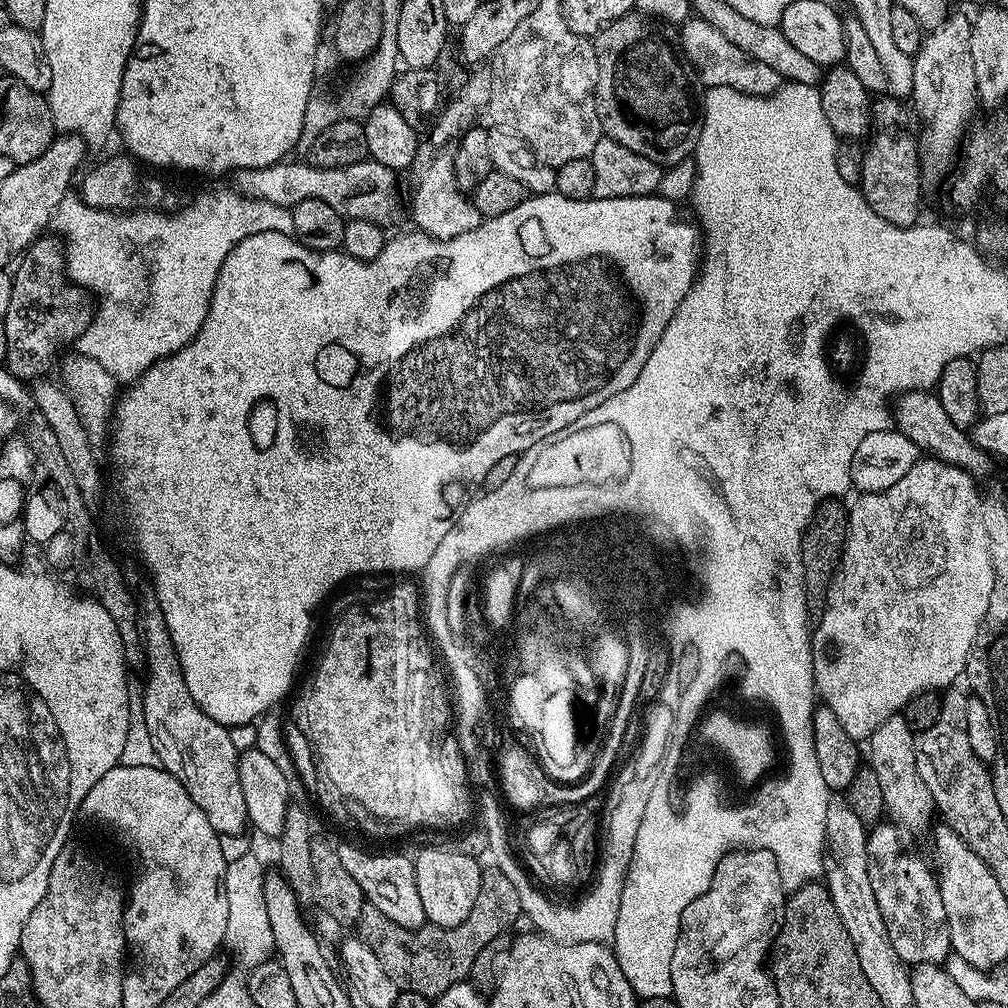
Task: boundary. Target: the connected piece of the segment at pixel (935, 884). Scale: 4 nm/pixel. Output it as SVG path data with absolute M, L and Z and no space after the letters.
M884 823L871 825L866 854L870 887L874 889L874 898L877 899L890 944L899 956L906 958L909 965L924 964L928 956L937 956L941 962L947 961L952 952L952 943L937 873L927 859L924 861L916 856L916 844L912 841L910 829L900 824Z

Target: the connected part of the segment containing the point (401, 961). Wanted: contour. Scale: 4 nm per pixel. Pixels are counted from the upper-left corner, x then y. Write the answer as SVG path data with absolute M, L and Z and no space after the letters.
M491 870L483 873L474 907L466 922L458 922L458 926L439 930L398 926L398 922L390 922L382 910L365 903L358 936L374 952L379 965L386 970L387 977L399 991L435 998L446 994L450 986L465 983L472 975L474 958L478 958L478 954L482 954L482 950L486 950L494 938L505 935L509 931L508 927L516 919L520 920L521 916L518 892L514 890L513 883L505 874Z

